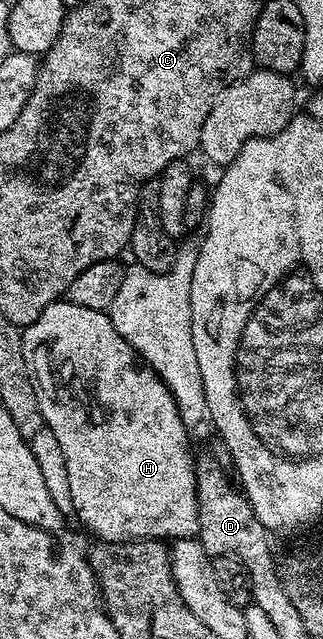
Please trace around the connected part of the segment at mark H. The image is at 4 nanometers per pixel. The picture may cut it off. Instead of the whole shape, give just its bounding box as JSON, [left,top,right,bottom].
[22,298,198,544]

